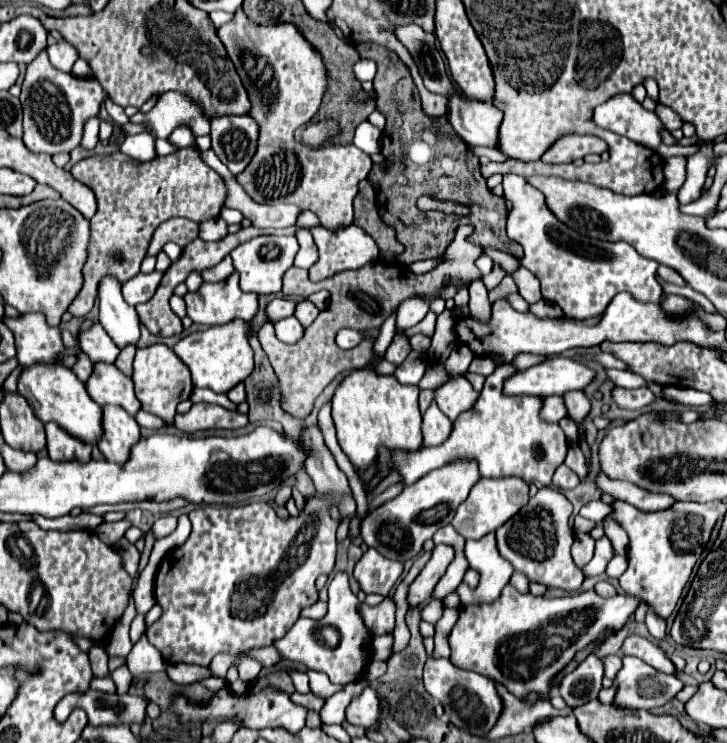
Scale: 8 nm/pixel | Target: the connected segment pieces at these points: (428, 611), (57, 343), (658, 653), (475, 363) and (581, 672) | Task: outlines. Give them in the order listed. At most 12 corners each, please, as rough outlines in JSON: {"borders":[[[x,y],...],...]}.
{"borders":[[[433,600],[423,608],[423,620],[437,624],[443,616],[443,604]],[[45,316],[3,318],[19,364],[55,362],[61,332]],[[629,636],[619,654],[637,656],[663,674],[677,674],[671,658],[641,636]],[[475,357],[467,374],[487,376],[493,370],[491,358]],[[587,656],[565,680],[559,694],[569,708],[597,698],[603,664]]]}

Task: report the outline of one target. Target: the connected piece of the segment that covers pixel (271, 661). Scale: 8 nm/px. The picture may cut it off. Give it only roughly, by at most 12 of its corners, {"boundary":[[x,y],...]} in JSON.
{"boundary":[[274,646],[253,648],[244,654],[272,667],[282,659]]}

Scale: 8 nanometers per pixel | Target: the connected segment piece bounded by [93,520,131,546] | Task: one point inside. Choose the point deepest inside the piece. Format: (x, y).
(111, 533)

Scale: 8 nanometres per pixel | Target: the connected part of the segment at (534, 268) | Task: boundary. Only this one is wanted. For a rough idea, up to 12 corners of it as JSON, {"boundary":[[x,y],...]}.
{"boundary":[[517,174],[503,176],[509,240],[543,298],[599,316],[629,292],[659,302],[659,264],[581,238]]}

